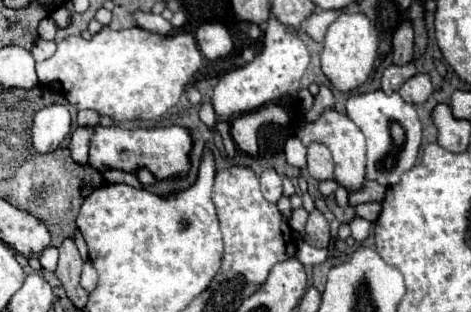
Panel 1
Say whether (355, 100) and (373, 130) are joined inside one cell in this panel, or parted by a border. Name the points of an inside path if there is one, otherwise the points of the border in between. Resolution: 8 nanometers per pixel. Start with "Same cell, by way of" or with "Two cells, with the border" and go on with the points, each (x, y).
Same cell, by way of (363, 116)

